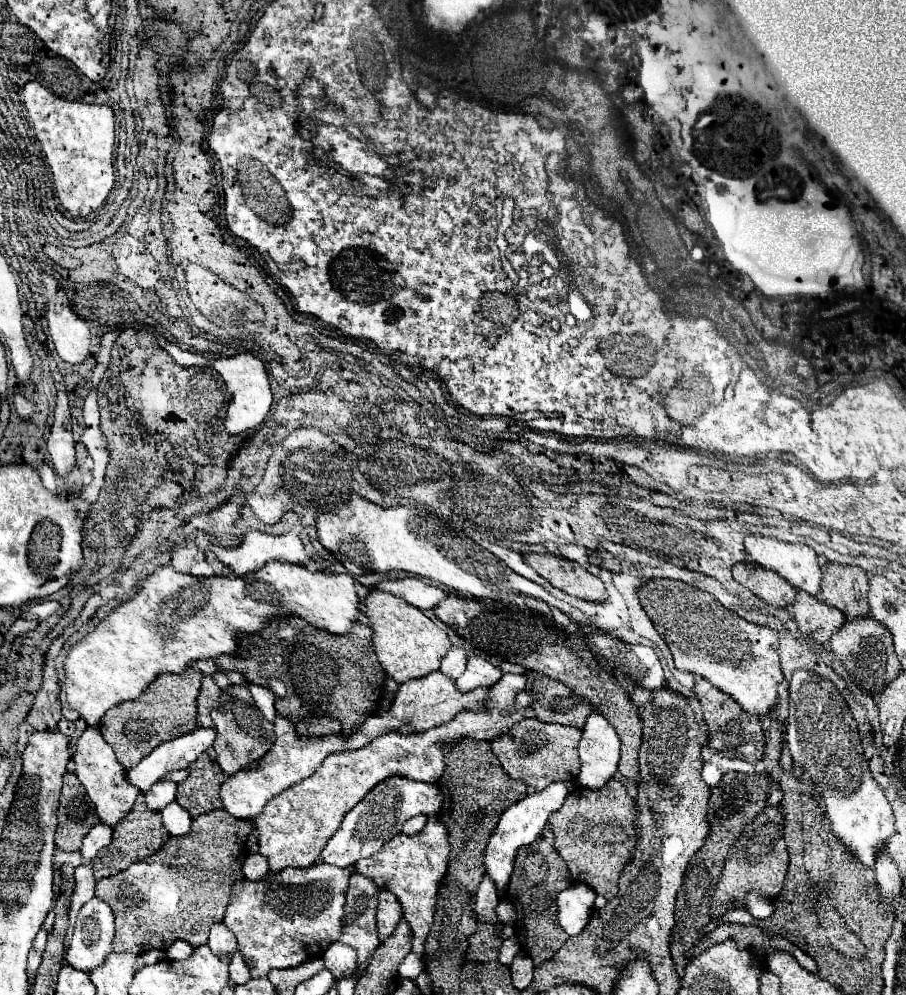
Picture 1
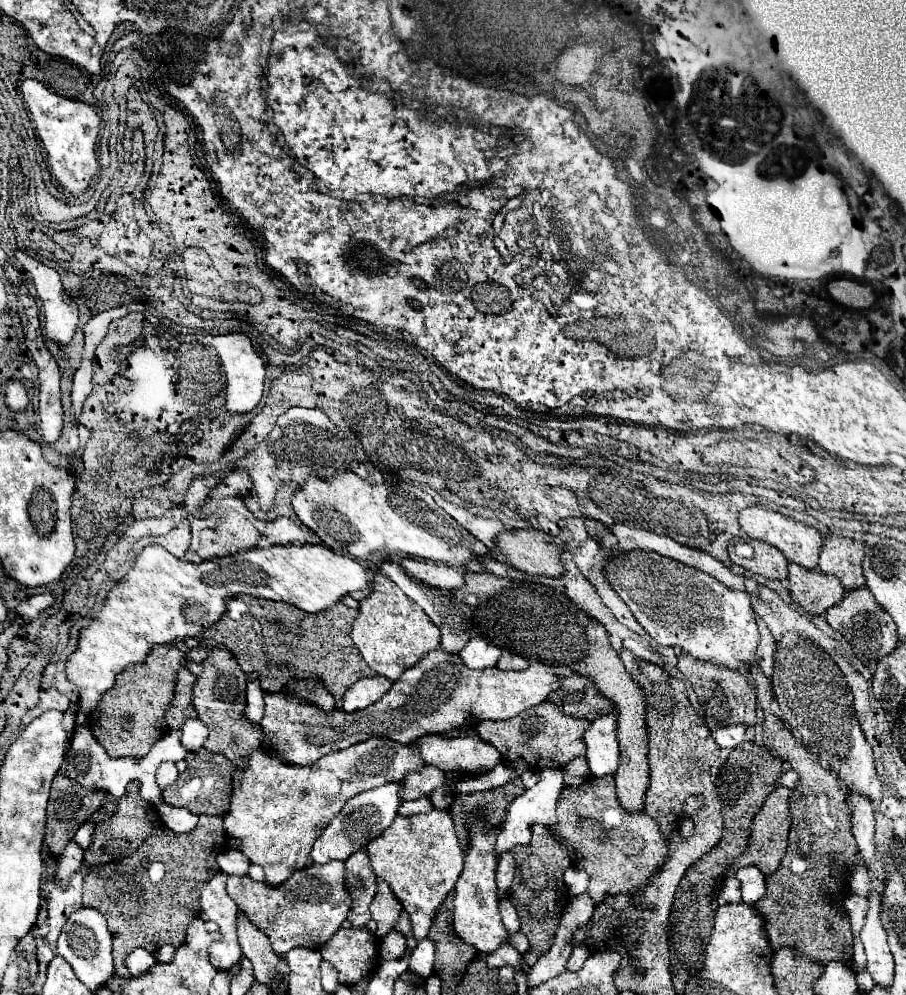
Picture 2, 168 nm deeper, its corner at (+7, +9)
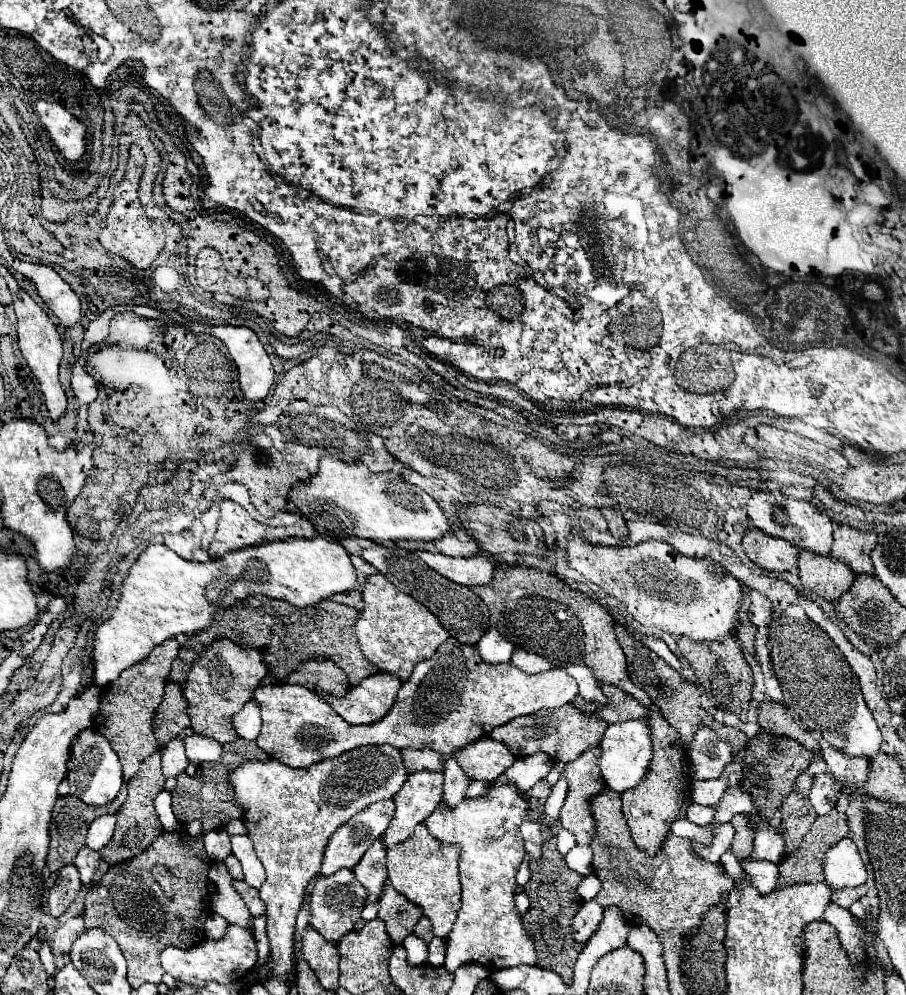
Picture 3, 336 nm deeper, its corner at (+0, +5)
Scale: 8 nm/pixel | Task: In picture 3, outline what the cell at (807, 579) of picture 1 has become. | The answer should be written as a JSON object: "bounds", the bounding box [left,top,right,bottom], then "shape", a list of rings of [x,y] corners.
{"bounds":[748,491,832,555],"shape":[[[756,491],[748,501],[748,517],[754,527],[770,537],[790,541],[800,549],[808,549],[816,555],[828,555],[832,547],[832,521],[826,513],[820,513],[806,501],[788,499],[780,491]]]}

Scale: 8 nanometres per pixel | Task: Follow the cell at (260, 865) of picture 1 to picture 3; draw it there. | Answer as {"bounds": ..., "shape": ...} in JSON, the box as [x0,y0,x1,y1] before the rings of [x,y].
{"bounds":[224,855,242,879],"shape":[[[228,855],[226,861],[224,861],[228,873],[232,875],[232,879],[242,879],[242,867],[240,867],[240,861],[234,857],[234,855]]]}

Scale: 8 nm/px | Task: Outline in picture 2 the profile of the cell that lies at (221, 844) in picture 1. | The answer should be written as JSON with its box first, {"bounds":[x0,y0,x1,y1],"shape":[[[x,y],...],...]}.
{"bounds":[83,815,227,979],"shape":[[[201,815],[199,825],[193,831],[179,835],[167,827],[159,827],[155,829],[155,833],[151,833],[151,837],[147,837],[141,843],[135,855],[123,861],[101,865],[87,873],[83,883],[83,907],[99,909],[107,919],[107,925],[113,937],[113,957],[115,957],[117,977],[123,977],[123,979],[131,977],[125,967],[125,955],[129,955],[137,947],[143,947],[149,953],[155,953],[165,943],[171,943],[173,947],[183,945],[189,923],[201,913],[201,905],[199,905],[201,887],[207,883],[207,879],[219,873],[217,855],[223,853],[225,849],[227,849],[227,833],[223,829],[223,817]]]}

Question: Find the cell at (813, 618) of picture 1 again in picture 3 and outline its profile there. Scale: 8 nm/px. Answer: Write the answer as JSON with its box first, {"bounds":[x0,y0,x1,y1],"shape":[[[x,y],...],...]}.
{"bounds":[798,551,854,601],"shape":[[[810,551],[800,553],[798,571],[804,589],[814,591],[826,601],[838,601],[854,583],[854,573],[848,565],[842,565],[832,557],[818,557]]]}

